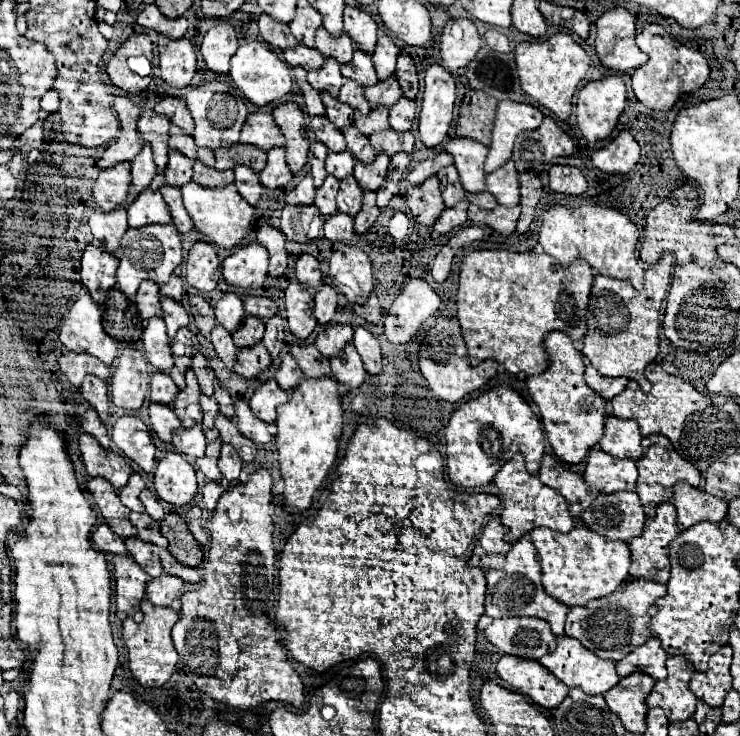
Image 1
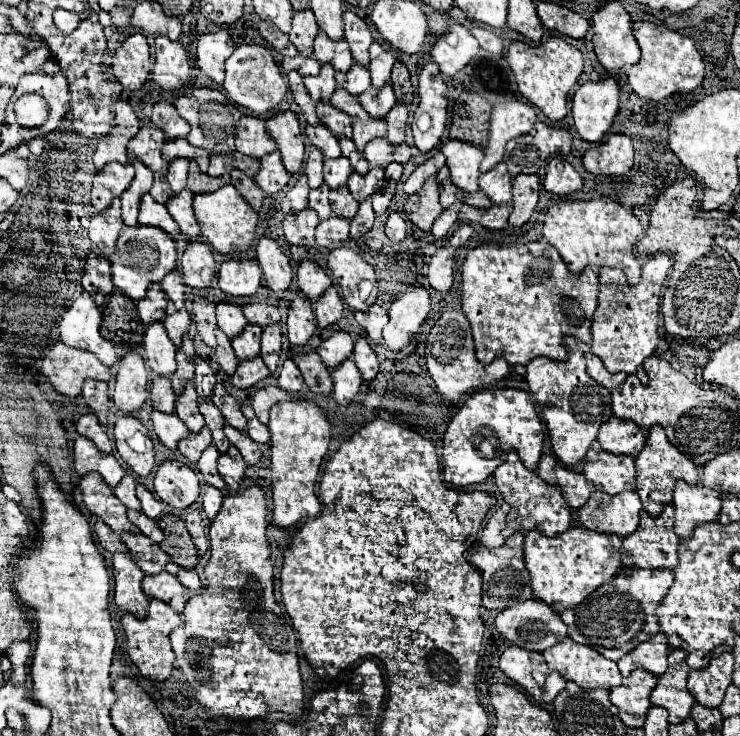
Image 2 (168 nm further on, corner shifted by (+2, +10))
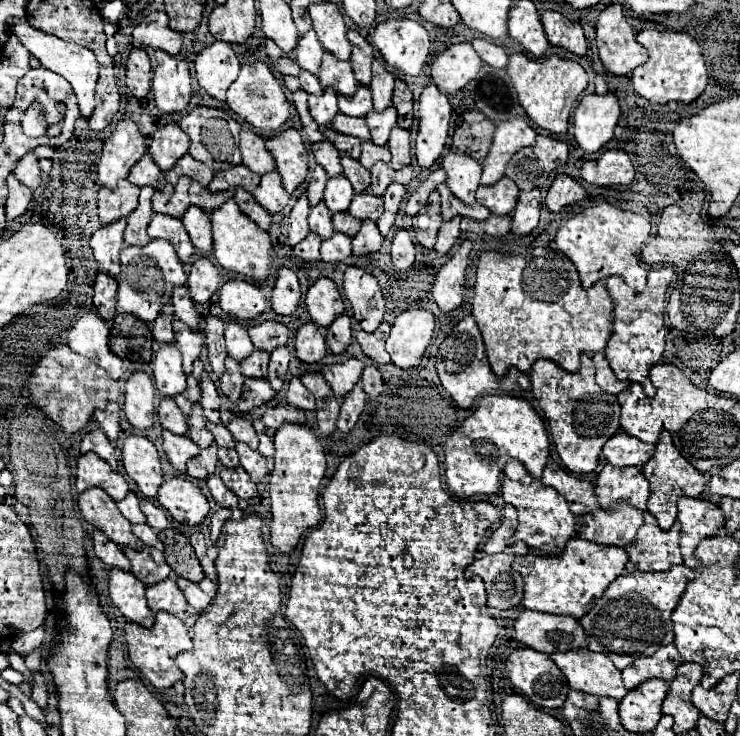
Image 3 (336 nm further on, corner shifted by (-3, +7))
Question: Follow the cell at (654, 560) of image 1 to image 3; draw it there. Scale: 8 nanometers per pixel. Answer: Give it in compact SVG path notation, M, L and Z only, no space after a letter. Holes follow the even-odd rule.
M645 511L645 523L637 531L635 541L629 543L625 551L629 555L627 571L667 571L673 565L683 565L679 529L663 531L649 511Z

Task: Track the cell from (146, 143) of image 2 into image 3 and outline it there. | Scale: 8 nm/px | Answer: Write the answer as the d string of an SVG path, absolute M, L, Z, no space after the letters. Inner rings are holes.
M145 153L145 155L135 163L135 167L131 167L131 173L129 173L127 179L129 179L131 183L139 185L139 187L151 185L151 187L155 187L155 189L159 189L159 191L163 191L163 193L167 193L167 195L173 193L173 185L165 181L165 175L163 175L163 171L159 171L159 167L157 167L157 163L153 161L151 153Z

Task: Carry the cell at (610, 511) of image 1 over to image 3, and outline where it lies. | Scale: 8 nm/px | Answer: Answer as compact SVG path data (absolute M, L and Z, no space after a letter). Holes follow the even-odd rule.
M621 503L613 511L593 511L583 515L581 519L581 537L603 543L603 545L617 545L625 547L637 535L637 529L643 525L643 511Z

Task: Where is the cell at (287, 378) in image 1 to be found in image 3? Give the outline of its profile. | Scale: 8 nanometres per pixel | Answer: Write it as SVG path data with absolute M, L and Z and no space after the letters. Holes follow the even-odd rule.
M293 377L289 381L285 399L289 405L295 405L299 409L315 409L315 397L311 397L311 391L301 383L299 377Z

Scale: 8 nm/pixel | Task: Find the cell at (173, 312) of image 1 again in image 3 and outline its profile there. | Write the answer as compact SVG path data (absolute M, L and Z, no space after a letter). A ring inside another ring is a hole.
M175 319L173 321L173 331L175 331L175 343L179 345L179 351L183 353L183 371L191 373L191 365L193 361L199 357L201 353L201 345L203 345L203 333L195 331L191 327L187 327L183 321Z

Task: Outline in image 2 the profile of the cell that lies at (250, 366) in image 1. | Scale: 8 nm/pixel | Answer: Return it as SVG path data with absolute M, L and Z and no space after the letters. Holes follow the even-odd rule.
M256 356L256 358L252 358L252 360L240 362L240 364L238 364L238 370L234 372L234 378L230 378L230 382L232 382L232 386L246 390L246 388L254 388L254 386L256 386L260 380L264 380L268 374L270 374L270 372L268 372L266 364L262 362L260 356Z

